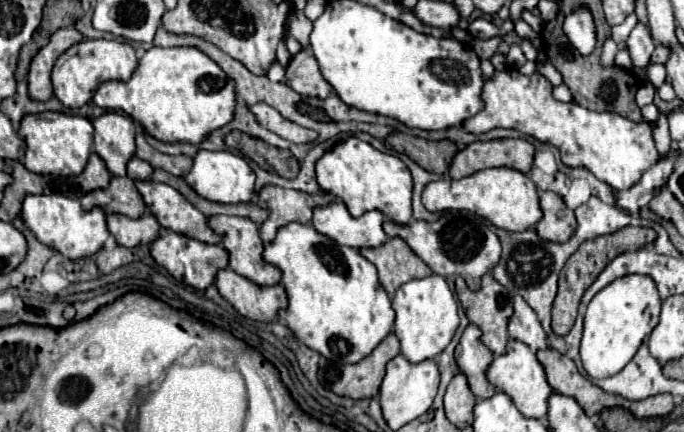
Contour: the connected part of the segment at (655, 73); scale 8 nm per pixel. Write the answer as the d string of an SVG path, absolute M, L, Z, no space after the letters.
M650 65L648 67L648 79L654 87L660 87L666 79L666 67L664 65Z

